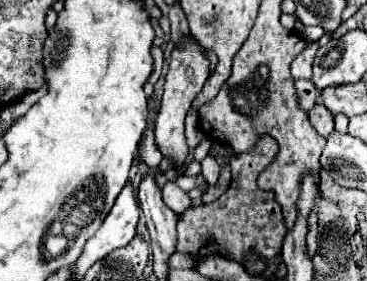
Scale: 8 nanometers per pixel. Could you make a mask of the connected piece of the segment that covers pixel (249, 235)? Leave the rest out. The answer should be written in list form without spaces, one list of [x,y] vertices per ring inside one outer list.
[[[263,135],[263,139],[257,141],[257,147],[253,151],[245,155],[235,155],[231,159],[233,177],[229,189],[211,205],[189,207],[179,217],[177,251],[189,253],[195,259],[205,259],[217,253],[241,261],[253,249],[267,259],[277,257],[281,253],[283,237],[287,233],[281,205],[277,203],[275,195],[271,195],[271,191],[261,191],[257,187],[259,173],[273,161],[275,155],[277,155],[277,143],[269,135]]]

